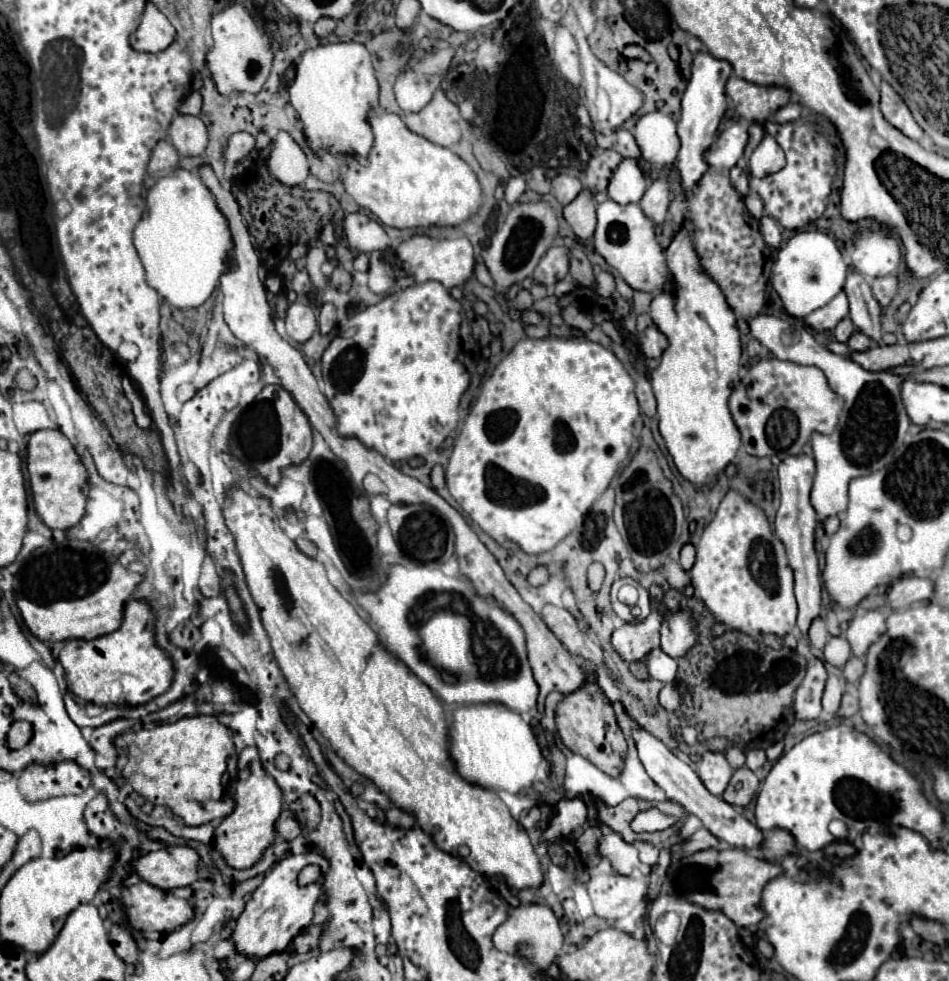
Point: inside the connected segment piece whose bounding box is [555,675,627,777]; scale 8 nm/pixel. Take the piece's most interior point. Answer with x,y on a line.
586,723

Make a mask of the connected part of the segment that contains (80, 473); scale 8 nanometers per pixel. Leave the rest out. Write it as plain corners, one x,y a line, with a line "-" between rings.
35,431
27,445
27,469
33,491
35,509
41,521
51,529
71,529
85,515
85,503
89,497
89,475
73,449
71,441
61,431

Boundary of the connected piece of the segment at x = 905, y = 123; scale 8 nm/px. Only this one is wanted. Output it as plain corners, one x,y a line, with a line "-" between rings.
881,81
881,113
893,127
903,131
907,137
915,141
923,139
923,129
917,125
905,101
899,97
899,93
895,93
891,85
887,85
887,81

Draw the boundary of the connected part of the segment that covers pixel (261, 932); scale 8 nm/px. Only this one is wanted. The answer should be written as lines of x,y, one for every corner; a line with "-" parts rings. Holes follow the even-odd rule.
307,851
303,855
287,855
281,861
277,861
273,865
271,873
255,889
251,901
245,905
245,911
237,919
235,931
231,935
231,939
237,945
237,951
243,955
253,955
257,959
263,959
271,953
287,951
291,941
311,923
311,919
315,915
313,907
321,899
323,877
327,871
329,871
329,861
317,851
-
305,865
319,865
321,877
319,877
319,881
301,887
297,883
297,875

